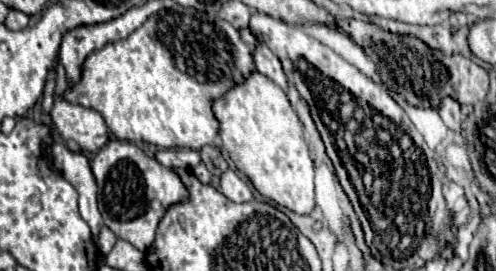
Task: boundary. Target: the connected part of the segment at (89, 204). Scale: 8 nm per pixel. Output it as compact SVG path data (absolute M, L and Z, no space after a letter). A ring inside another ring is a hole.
M54 142L50 144L50 154L54 168L62 172L62 176L78 190L80 194L80 214L88 222L94 238L98 238L98 230L102 228L102 216L96 206L96 180L90 170L90 162L84 154L72 152L66 144Z

